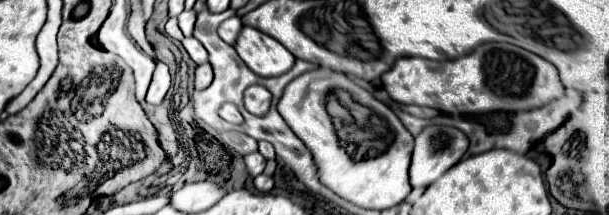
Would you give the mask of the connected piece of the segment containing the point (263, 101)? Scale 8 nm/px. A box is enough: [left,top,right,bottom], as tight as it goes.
[245,86,271,116]

